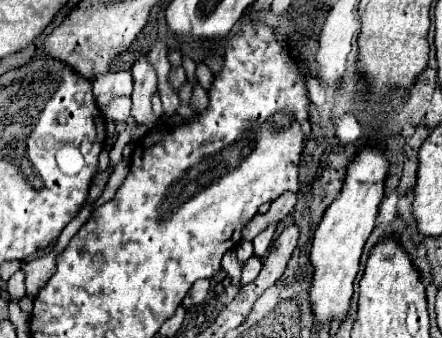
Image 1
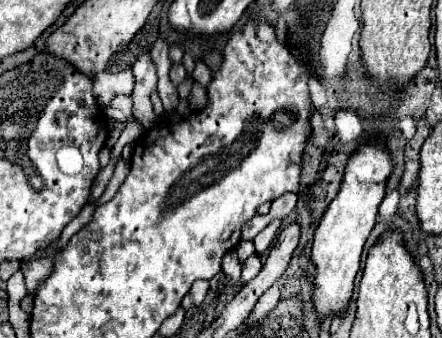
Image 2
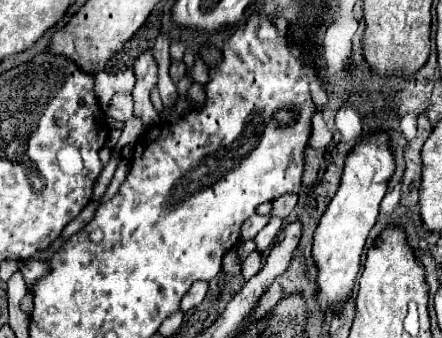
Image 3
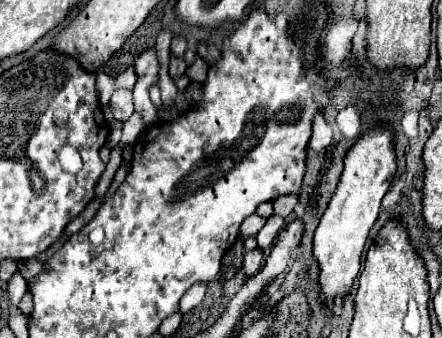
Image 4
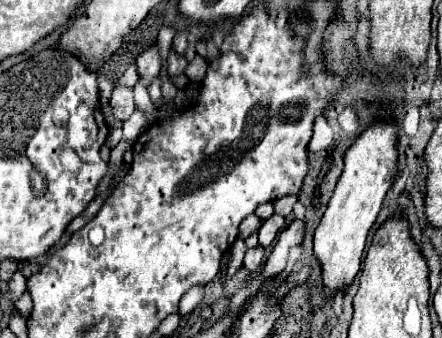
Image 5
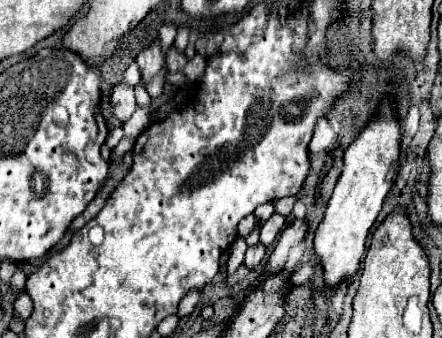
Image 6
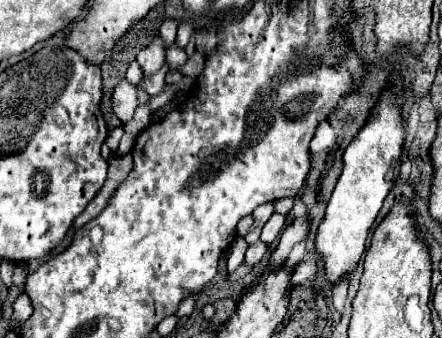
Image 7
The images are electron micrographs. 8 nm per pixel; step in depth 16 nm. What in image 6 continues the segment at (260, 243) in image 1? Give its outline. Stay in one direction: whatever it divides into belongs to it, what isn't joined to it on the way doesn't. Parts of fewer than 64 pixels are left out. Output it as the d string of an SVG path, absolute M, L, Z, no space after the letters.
M272 214L272 216L270 216L270 220L262 226L260 242L262 242L262 244L266 244L266 246L270 246L270 244L276 240L276 236L280 234L280 230L284 228L284 222L286 222L286 218L284 218L284 216L280 216L280 214Z

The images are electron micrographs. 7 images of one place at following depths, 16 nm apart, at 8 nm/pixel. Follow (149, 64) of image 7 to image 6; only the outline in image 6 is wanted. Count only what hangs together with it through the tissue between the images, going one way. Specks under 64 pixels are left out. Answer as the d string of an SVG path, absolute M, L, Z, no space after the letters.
M154 40L148 48L144 48L136 56L136 62L138 62L140 70L142 70L142 82L150 80L164 66L164 52L162 52L160 40Z

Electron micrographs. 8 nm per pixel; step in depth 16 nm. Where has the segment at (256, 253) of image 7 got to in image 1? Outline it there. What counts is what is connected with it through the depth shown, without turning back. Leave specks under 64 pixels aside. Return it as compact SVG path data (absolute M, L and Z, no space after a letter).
M250 256L250 258L246 260L246 264L242 266L242 286L244 286L244 284L250 284L250 282L258 276L260 268L262 268L262 262L260 262L256 256Z

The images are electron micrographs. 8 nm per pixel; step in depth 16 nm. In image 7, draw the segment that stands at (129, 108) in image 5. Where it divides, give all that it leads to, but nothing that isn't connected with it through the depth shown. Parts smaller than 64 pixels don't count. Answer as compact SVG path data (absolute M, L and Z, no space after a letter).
M122 80L112 96L112 110L114 114L122 120L122 122L130 122L134 116L134 110L138 108L138 100L136 100L136 86L128 84L126 80Z

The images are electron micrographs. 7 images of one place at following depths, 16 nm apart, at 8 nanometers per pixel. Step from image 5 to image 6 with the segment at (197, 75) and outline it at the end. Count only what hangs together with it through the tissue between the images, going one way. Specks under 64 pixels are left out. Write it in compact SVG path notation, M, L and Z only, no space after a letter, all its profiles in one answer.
M198 52L194 54L194 58L190 58L188 60L188 64L184 66L184 76L186 78L190 78L190 80L198 80L202 74L204 74L204 68L206 68L206 60L204 60L204 56L200 56Z

